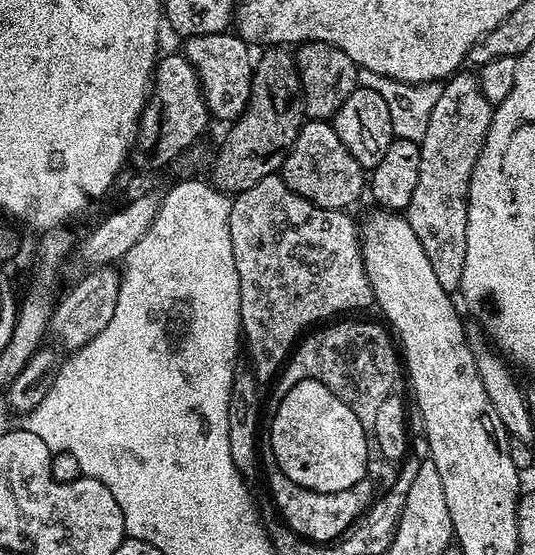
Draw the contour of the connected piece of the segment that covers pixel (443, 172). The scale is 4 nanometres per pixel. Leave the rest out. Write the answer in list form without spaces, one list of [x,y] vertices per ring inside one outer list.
[[[459,71],[449,78],[442,85],[440,91],[440,99],[436,102],[436,107],[432,107],[432,119],[428,119],[428,131],[424,131],[424,139],[420,142],[420,180],[416,182],[416,192],[412,194],[412,203],[408,203],[408,207],[404,211],[406,222],[412,227],[412,231],[416,231],[416,239],[420,239],[420,247],[424,247],[424,255],[428,255],[428,263],[432,263],[432,271],[436,275],[436,279],[440,282],[440,287],[444,287],[444,291],[451,295],[457,294],[462,287],[462,276],[464,275],[464,257],[468,251],[468,203],[470,202],[470,180],[472,179],[472,171],[478,162],[480,151],[486,142],[486,136],[490,130],[490,124],[494,121],[495,106],[490,104],[489,99],[484,95],[484,91],[478,82],[477,72]]]

